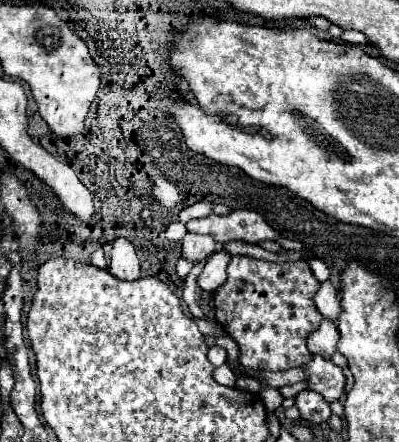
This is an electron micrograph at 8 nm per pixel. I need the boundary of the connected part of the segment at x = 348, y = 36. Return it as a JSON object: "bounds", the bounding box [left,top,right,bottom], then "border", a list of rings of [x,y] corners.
{"bounds":[340,30,368,45],"border":[[[345,30],[340,37],[345,43],[352,45],[366,44],[368,42],[366,36],[356,30]]]}

